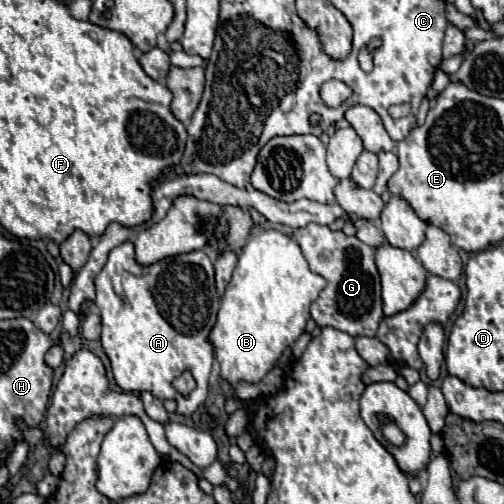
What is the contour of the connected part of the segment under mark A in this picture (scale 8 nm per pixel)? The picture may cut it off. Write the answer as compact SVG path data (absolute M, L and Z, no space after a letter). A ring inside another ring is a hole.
M122 243L118 245L116 249L112 249L112 253L108 255L108 261L104 265L104 269L98 273L96 277L96 307L100 309L100 317L102 317L102 349L104 353L108 355L110 359L110 365L112 365L112 373L114 373L114 381L116 385L126 391L126 393L142 393L142 391L150 391L152 395L156 395L158 399L176 399L178 403L178 411L176 413L182 413L182 415L192 415L196 411L196 405L202 405L204 399L206 399L206 393L208 393L208 377L210 377L210 369L212 369L212 363L214 363L214 345L210 343L210 331L214 329L216 325L216 319L218 319L218 309L220 309L220 297L218 297L218 291L214 287L214 267L212 267L212 261L210 257L204 253L204 251L192 251L192 253L186 253L186 255L180 255L180 259L162 259L160 263L154 263L150 267L142 267L136 263L134 259L134 245L132 243ZM184 371L190 371L192 377L196 379L196 389L184 397L178 393L178 389L172 385L176 377L180 377Z

